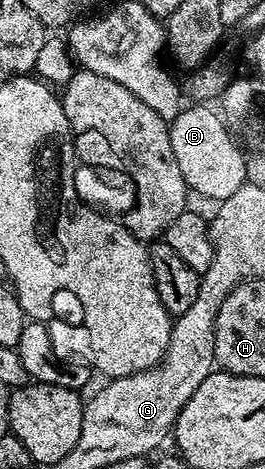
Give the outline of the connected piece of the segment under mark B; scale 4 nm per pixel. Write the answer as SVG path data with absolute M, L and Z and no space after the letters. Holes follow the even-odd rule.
M202 103L191 106L183 108L169 122L172 151L175 152L176 163L179 164L187 188L191 192L196 191L208 199L215 199L215 202L221 203L247 184L249 177L245 152L217 110L214 112L210 109L211 106ZM224 170L226 174L218 172Z

